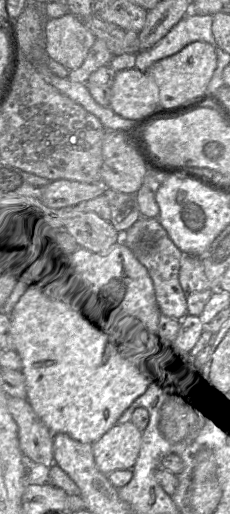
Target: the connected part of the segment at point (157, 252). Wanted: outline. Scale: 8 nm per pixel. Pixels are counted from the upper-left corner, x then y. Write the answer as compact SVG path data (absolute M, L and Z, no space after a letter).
M140 217L125 233L120 233L125 244L147 269L154 286L156 300L163 316L181 320L187 314L187 301L179 281L183 253L173 243L157 218Z

